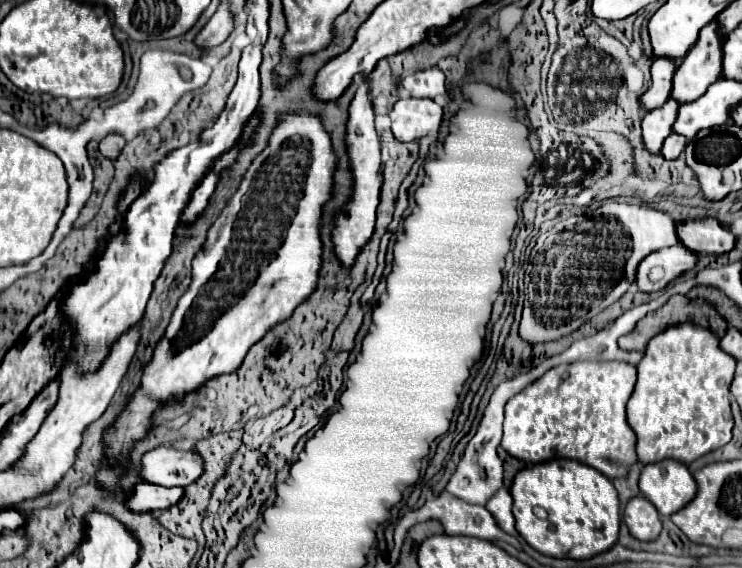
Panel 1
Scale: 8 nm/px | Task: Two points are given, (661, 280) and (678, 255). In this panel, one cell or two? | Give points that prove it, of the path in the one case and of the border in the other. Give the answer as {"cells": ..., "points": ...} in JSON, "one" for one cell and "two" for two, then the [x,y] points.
{"cells":"one","points":[[669,269]]}

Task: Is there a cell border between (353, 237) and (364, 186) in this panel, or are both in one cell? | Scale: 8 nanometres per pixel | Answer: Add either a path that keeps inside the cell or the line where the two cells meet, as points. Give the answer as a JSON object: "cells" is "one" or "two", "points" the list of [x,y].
{"cells":"one","points":[[365,214]]}

